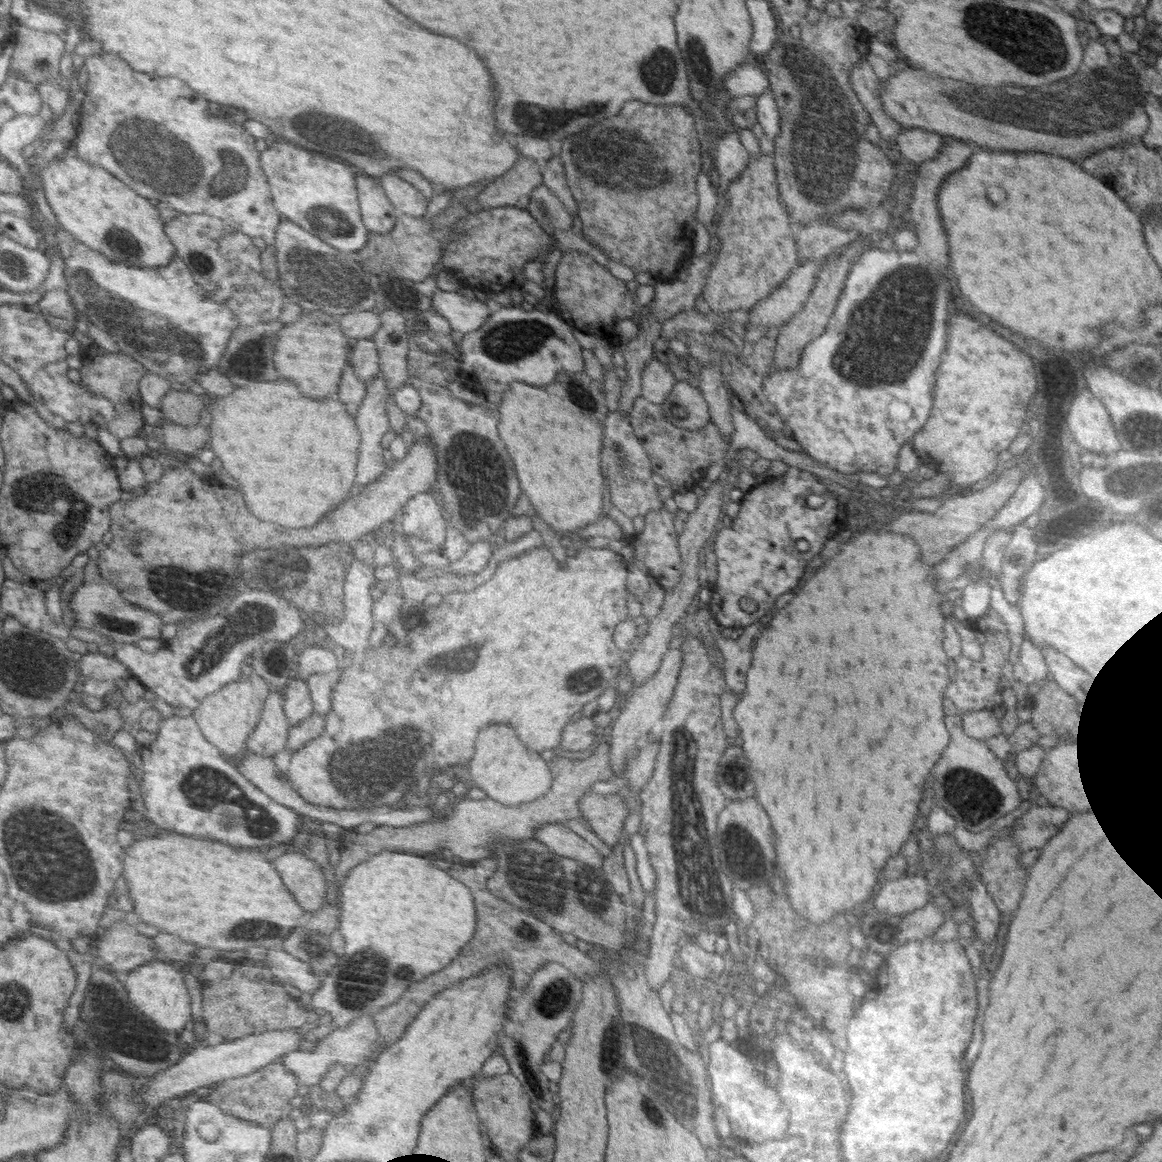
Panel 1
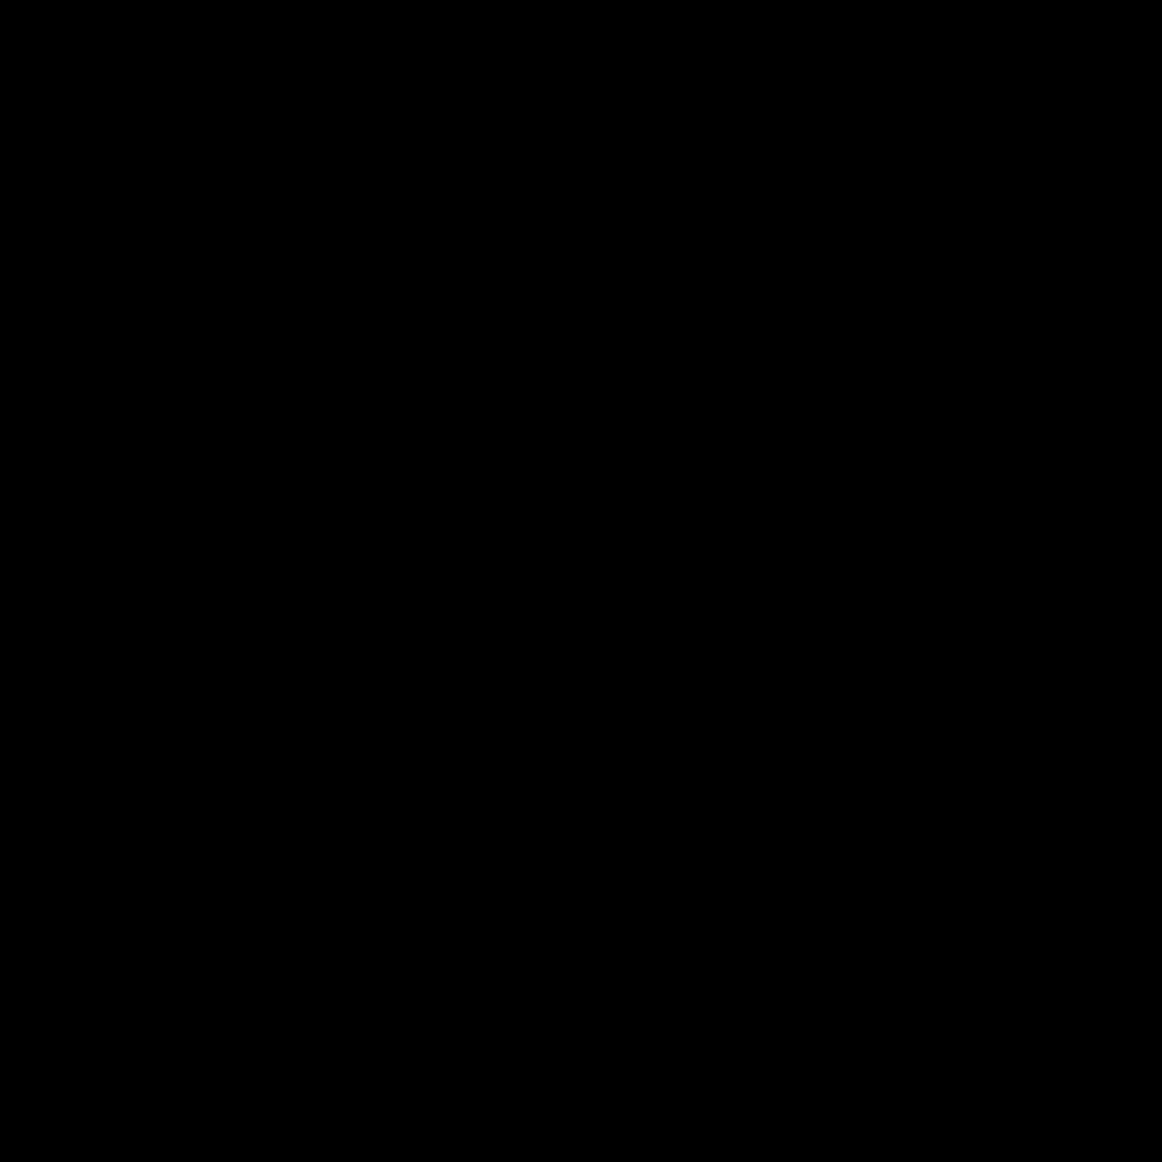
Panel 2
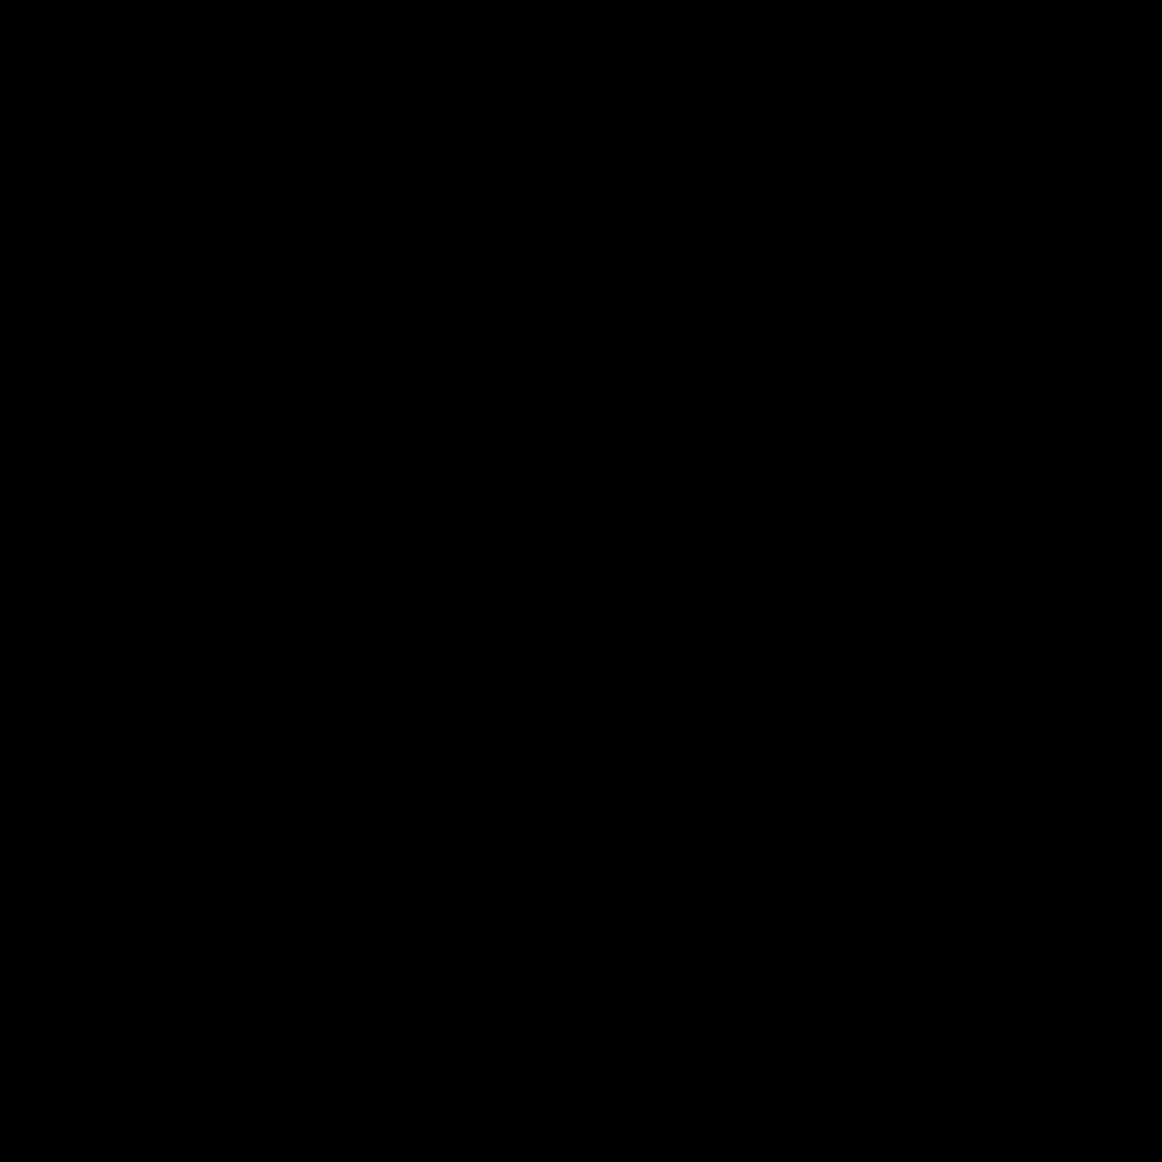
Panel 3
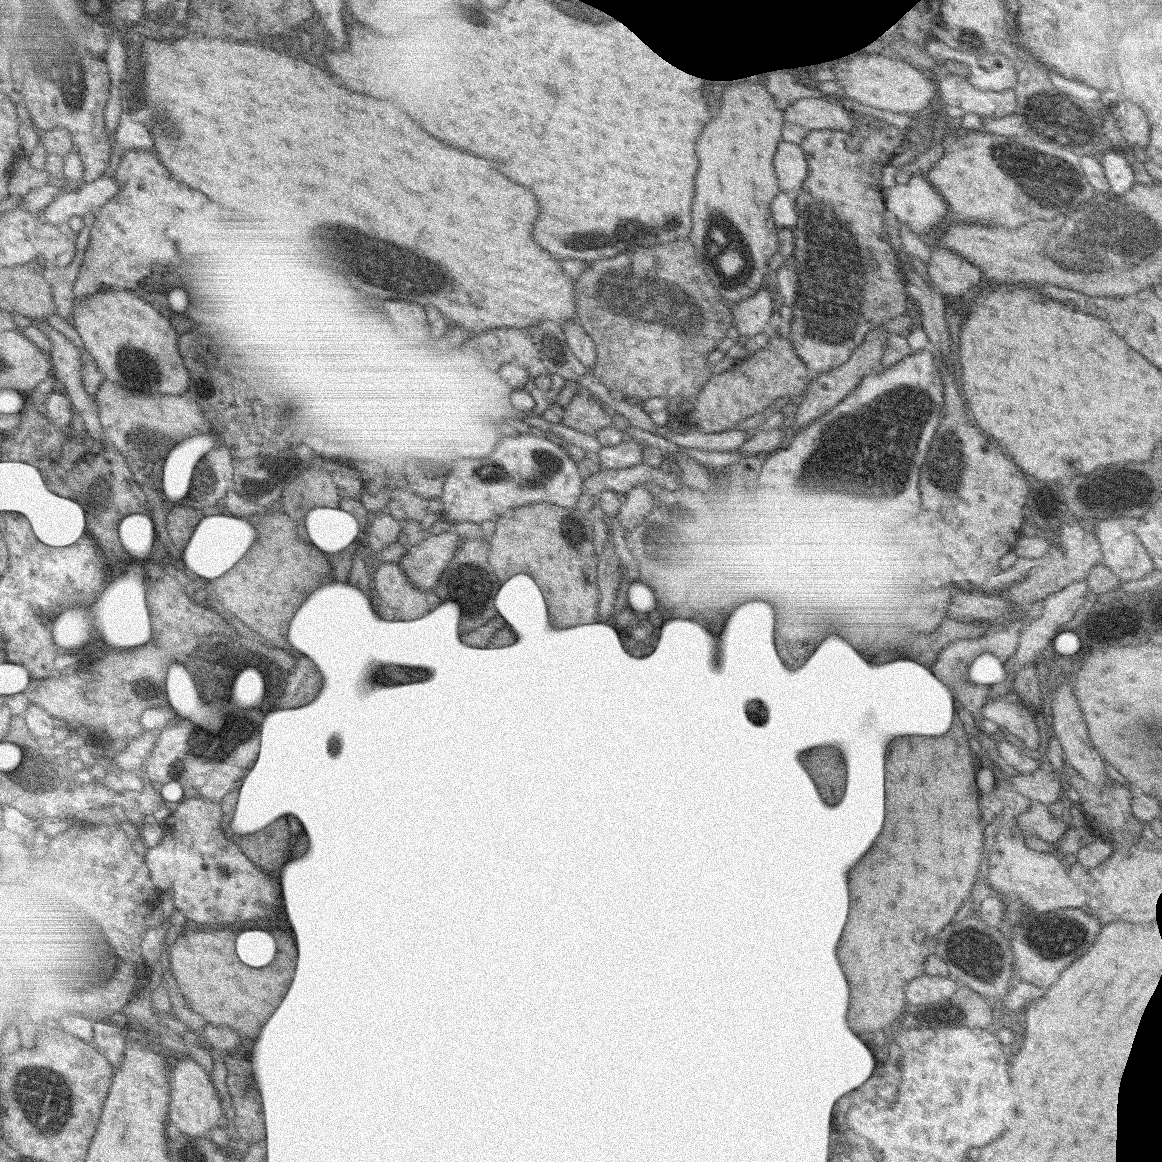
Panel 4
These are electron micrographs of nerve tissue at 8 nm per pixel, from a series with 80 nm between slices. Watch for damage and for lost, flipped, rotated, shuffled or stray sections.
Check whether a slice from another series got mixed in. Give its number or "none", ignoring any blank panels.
none

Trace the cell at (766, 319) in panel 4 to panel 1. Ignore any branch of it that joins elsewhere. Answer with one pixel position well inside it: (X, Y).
(732, 156)

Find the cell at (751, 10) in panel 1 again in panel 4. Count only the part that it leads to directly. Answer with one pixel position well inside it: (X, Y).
(791, 163)

